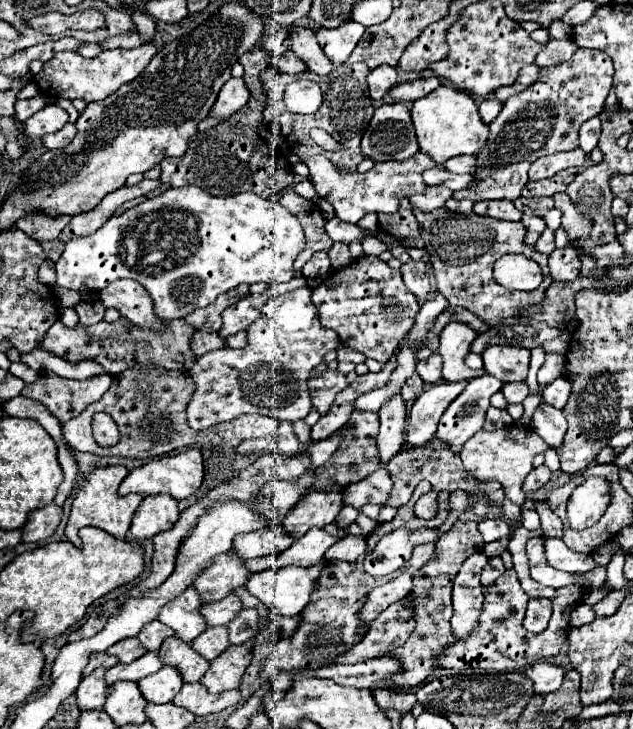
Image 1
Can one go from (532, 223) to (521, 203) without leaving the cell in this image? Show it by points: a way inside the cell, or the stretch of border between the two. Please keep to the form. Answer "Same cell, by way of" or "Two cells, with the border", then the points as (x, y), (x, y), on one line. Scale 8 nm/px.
Two cells, with the border (524, 215), (544, 217)

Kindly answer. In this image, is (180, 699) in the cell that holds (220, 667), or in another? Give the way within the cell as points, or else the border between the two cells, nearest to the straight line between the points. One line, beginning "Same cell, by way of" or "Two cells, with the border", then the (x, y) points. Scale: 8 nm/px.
Two cells, with the border (201, 681), (207, 687), (207, 690), (209, 690), (209, 692), (212, 692), (213, 694), (225, 692), (225, 690), (240, 689)

